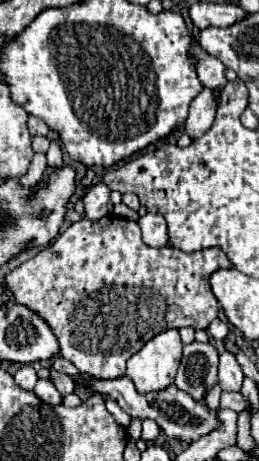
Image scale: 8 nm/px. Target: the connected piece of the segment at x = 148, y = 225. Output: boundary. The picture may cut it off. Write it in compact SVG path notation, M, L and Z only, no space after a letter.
M148 213L138 219L138 225L142 229L142 241L148 247L164 247L168 245L168 235L166 235L166 221L162 215Z

